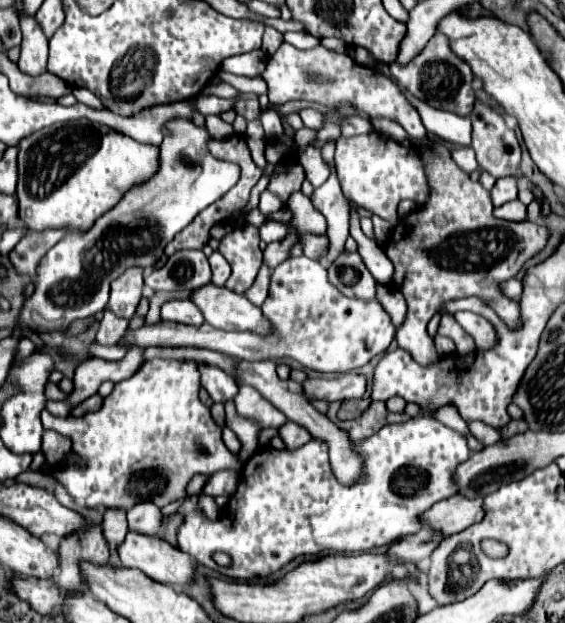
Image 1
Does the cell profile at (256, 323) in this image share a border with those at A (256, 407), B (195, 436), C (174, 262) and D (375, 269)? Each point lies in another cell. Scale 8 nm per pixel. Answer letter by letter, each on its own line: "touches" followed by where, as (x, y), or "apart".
A: apart
B: apart
C: touches (201, 286)
D: apart

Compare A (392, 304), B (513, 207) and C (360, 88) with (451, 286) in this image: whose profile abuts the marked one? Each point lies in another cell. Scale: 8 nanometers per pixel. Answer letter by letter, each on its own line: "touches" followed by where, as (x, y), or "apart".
A: touches (406, 304)
B: touches (500, 218)
C: touches (401, 126)

